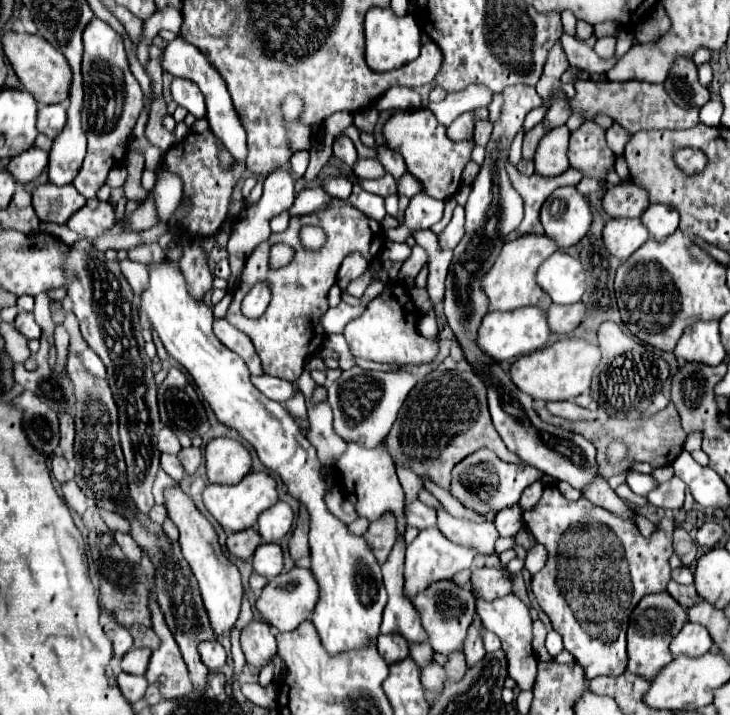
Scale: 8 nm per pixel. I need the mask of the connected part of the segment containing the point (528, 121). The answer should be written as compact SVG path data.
M537 107L537 109L529 111L527 117L525 117L525 123L523 123L523 129L529 131L531 127L535 127L543 119L543 115L545 115L545 107Z

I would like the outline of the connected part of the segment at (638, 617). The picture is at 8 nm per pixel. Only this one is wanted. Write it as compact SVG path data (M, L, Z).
M651 593L637 603L629 617L629 629L627 629L627 671L633 675L641 675L645 679L653 679L661 667L671 663L673 655L669 653L671 639L681 631L685 625L685 609L667 593Z

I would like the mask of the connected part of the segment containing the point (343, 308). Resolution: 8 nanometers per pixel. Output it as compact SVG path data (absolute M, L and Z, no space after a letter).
M339 303L335 309L329 309L323 317L321 317L321 325L325 327L327 333L343 333L345 325L353 319L357 319L361 313L365 311L363 305L351 307L347 303Z

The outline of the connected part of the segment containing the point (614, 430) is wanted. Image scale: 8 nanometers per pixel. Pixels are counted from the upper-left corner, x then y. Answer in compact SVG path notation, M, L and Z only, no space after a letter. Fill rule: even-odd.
M669 403L669 407L659 411L657 415L653 415L649 419L637 419L637 421L629 421L629 419L609 419L607 423L605 421L567 421L567 419L551 415L549 411L547 411L547 419L561 421L563 429L579 431L579 435L583 435L585 439L589 439L597 447L597 463L599 463L601 477L611 477L611 475L619 475L619 473L627 471L631 461L647 461L653 467L671 465L673 459L683 451L683 443L685 443L685 437L687 437L687 433L681 429L681 421L679 421L679 415L677 415L677 409L675 409L673 403ZM611 441L627 443L629 457L625 459L625 465L609 465L607 445Z

